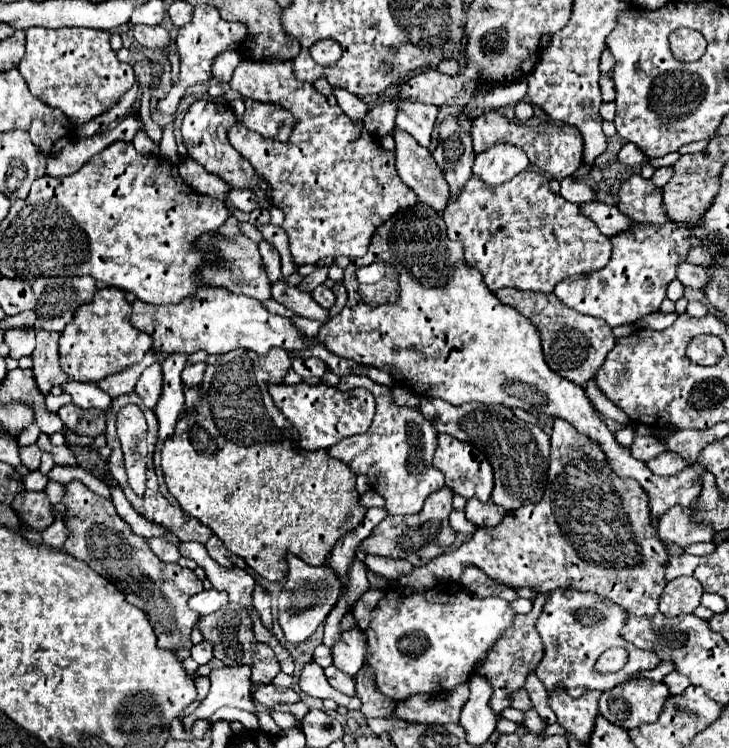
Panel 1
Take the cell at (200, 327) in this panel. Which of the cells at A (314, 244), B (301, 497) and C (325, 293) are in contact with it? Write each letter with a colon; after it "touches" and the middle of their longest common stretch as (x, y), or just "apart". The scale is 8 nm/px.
A: apart
B: touches (251, 350)
C: apart

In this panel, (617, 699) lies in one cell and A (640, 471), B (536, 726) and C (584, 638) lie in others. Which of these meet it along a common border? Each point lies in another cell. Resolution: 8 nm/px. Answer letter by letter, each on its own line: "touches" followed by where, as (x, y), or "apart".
A: apart
B: apart
C: touches (619, 683)

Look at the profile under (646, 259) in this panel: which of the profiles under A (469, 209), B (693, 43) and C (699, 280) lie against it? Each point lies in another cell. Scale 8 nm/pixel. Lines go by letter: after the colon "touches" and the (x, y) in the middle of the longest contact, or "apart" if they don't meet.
A: touches (589, 272)
B: apart
C: touches (676, 267)

